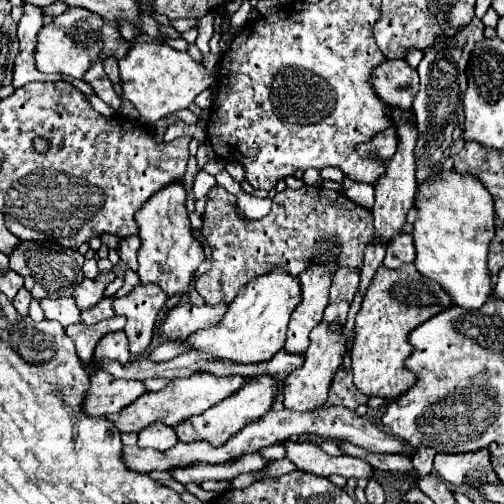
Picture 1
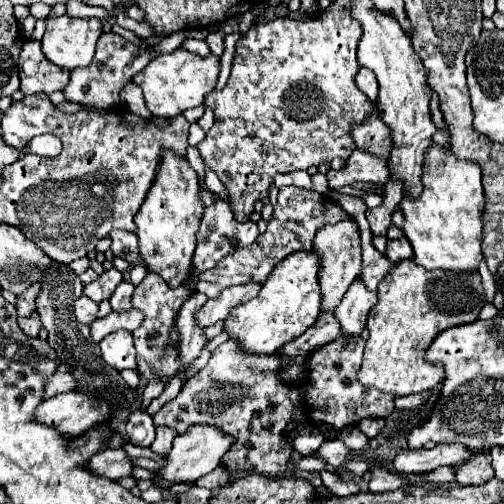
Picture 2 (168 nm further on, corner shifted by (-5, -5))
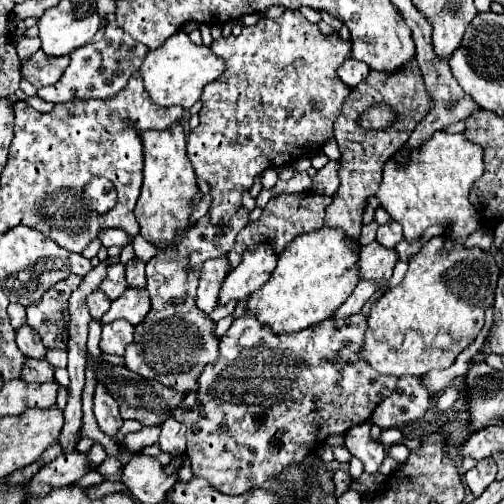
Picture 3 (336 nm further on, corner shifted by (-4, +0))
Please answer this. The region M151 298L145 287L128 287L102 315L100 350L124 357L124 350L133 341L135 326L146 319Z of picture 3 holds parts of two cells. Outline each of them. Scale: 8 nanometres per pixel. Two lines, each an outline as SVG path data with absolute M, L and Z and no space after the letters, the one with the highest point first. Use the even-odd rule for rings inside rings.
M128 287L120 298L111 301L111 306L102 315L102 323L109 324L116 319L141 324L151 310L151 298L145 287Z
M116 319L109 324L102 323L100 350L108 354L124 357L124 350L133 341L135 326L123 319Z

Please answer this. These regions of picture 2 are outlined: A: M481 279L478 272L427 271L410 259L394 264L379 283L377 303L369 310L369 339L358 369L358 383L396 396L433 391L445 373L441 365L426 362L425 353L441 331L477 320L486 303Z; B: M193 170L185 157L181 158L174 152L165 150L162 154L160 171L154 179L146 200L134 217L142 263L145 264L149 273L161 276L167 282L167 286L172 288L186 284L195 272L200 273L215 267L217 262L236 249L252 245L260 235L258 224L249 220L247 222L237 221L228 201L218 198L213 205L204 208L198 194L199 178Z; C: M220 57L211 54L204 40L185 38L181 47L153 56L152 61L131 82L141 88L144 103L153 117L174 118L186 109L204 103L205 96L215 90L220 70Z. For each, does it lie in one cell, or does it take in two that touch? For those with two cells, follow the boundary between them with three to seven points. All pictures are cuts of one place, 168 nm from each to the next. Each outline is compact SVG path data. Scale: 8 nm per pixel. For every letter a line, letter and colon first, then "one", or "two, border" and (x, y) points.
A: one
B: two, border (204, 208), (196, 233), (195, 252), (192, 255), (193, 272)
C: two, border (181, 47), (183, 46), (190, 52), (202, 57), (210, 54)

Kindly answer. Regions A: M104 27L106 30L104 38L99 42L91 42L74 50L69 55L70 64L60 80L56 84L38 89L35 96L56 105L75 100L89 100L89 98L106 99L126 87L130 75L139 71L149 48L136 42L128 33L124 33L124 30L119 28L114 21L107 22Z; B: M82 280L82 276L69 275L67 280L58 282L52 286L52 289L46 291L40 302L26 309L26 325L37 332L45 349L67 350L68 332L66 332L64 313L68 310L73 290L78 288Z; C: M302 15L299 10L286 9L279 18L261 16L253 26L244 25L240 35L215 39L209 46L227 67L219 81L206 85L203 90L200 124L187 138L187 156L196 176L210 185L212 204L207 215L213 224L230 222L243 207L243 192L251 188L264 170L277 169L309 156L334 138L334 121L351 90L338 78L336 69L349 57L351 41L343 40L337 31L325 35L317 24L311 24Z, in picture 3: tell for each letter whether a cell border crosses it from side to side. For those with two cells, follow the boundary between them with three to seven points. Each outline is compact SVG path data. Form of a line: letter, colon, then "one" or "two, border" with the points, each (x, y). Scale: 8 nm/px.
A: one
B: one
C: one

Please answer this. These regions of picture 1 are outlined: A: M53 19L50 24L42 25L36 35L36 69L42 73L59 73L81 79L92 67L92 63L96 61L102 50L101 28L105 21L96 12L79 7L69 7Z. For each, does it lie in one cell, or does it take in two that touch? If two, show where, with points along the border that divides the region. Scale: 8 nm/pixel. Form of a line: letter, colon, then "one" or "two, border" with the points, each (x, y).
A: one

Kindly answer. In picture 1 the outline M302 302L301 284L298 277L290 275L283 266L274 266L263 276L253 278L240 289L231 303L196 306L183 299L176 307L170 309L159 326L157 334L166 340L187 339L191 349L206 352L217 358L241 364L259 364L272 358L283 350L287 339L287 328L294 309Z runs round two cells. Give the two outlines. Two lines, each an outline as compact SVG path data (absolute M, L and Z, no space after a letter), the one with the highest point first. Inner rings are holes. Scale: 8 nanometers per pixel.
M274 266L270 272L253 278L240 289L221 322L191 334L187 343L191 349L234 363L264 363L284 349L291 314L301 302L300 279L291 276L283 266Z
M183 299L176 307L170 309L159 326L157 334L166 340L188 339L198 330L214 326L229 308L229 303L196 306Z

